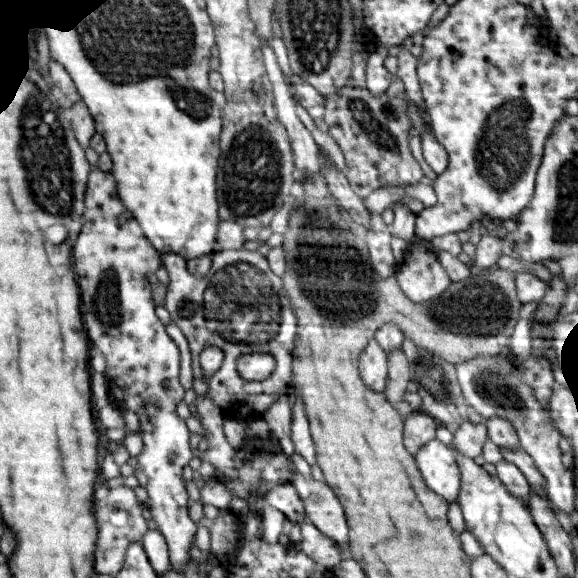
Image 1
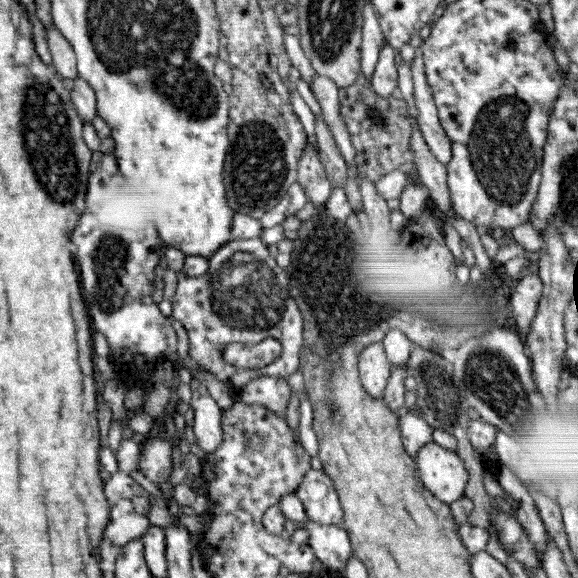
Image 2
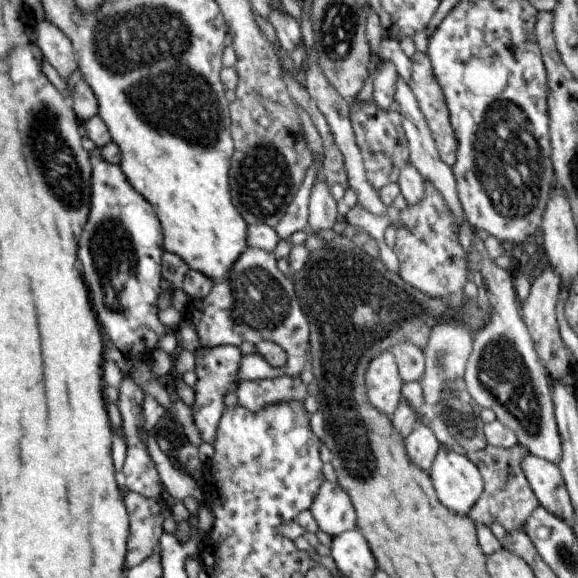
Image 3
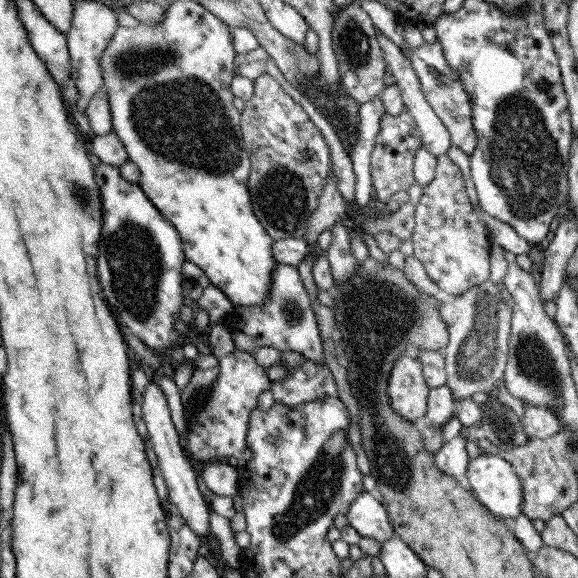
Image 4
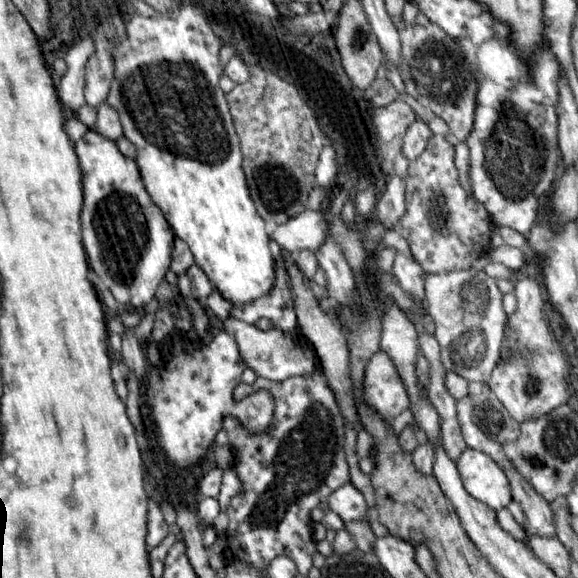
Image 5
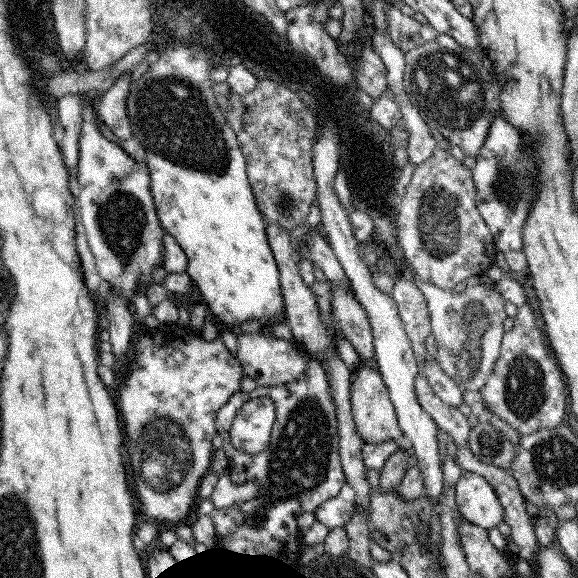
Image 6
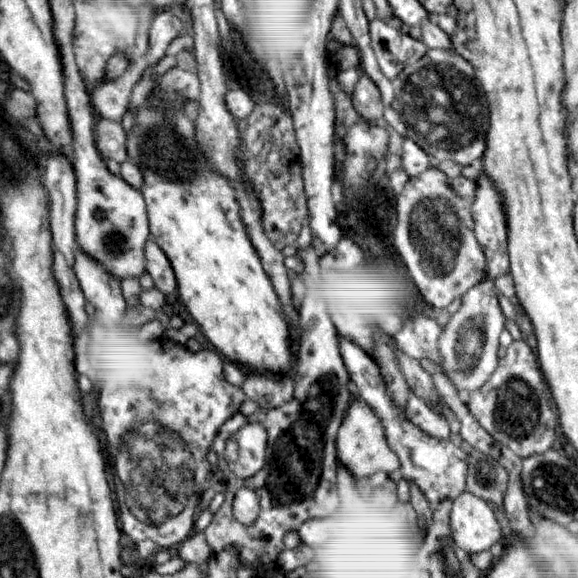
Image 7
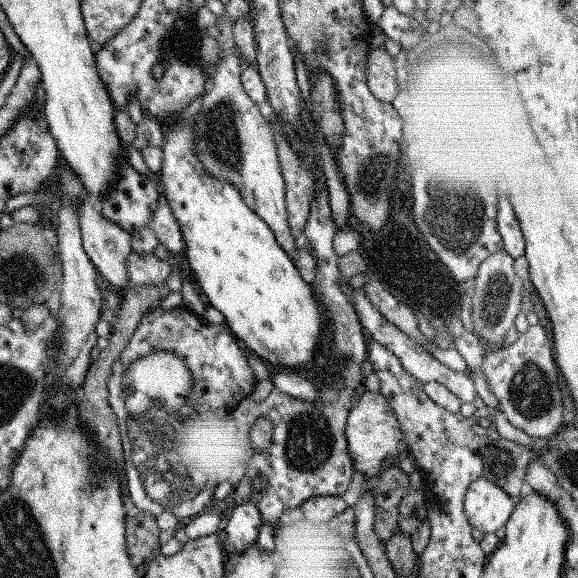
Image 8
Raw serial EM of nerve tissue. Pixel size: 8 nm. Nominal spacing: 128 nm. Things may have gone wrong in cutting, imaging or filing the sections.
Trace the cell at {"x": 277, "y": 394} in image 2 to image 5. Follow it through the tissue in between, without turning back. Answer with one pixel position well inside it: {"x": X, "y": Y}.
{"x": 274, "y": 355}

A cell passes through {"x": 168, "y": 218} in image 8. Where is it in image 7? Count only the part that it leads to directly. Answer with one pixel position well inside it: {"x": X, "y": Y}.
{"x": 158, "y": 265}

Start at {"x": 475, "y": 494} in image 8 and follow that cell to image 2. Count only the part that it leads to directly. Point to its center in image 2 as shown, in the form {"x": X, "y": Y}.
{"x": 441, "y": 471}

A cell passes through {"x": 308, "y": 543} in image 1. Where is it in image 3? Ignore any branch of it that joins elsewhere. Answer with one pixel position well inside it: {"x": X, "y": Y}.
{"x": 350, "y": 552}

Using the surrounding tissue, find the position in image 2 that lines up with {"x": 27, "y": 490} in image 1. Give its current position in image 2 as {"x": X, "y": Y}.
{"x": 20, "y": 477}

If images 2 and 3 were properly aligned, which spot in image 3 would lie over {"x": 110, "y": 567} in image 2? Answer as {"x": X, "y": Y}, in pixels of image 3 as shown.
{"x": 119, "y": 577}

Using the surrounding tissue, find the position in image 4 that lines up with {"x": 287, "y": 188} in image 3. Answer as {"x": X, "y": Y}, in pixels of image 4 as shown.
{"x": 301, "y": 196}

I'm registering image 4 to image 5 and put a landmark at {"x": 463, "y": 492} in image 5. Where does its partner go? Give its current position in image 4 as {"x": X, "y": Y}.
{"x": 484, "y": 505}

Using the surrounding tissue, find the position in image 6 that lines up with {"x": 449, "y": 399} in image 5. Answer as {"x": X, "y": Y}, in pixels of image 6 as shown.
{"x": 439, "y": 414}

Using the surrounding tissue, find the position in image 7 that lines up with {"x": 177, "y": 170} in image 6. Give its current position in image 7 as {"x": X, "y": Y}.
{"x": 166, "y": 192}

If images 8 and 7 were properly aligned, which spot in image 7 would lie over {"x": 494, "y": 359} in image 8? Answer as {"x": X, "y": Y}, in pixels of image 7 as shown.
{"x": 483, "y": 380}

